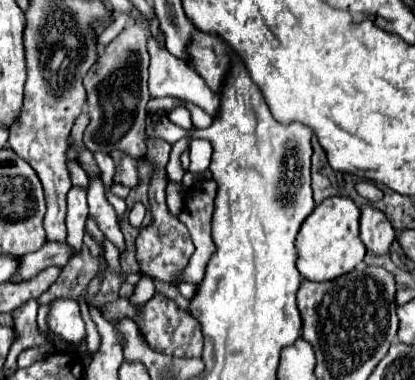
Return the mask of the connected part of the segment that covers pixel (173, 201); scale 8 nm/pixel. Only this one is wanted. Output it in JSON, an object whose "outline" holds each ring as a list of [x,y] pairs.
{"outline":[[[175,181],[167,183],[167,207],[171,215],[177,215],[181,211],[183,205],[183,197],[181,197],[181,185],[177,185]]]}

